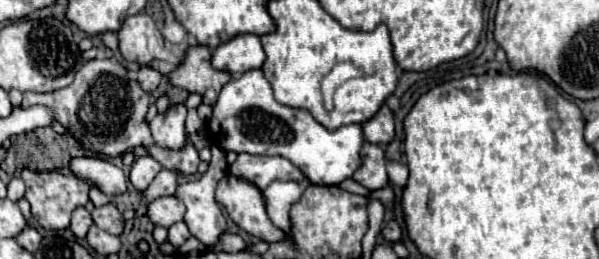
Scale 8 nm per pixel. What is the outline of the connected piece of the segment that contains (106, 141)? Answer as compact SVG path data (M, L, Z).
M115 58L85 62L83 68L77 72L75 80L67 88L47 92L47 94L25 92L21 108L31 108L35 104L43 104L51 108L55 112L57 122L69 128L71 134L83 144L83 148L89 148L97 154L115 158L135 146L145 146L163 168L177 170L187 176L195 174L201 162L197 148L191 144L185 144L181 150L165 150L153 142L149 134L149 126L145 124L149 94L139 86L137 80L133 80L127 74L127 68L119 64L119 60Z

